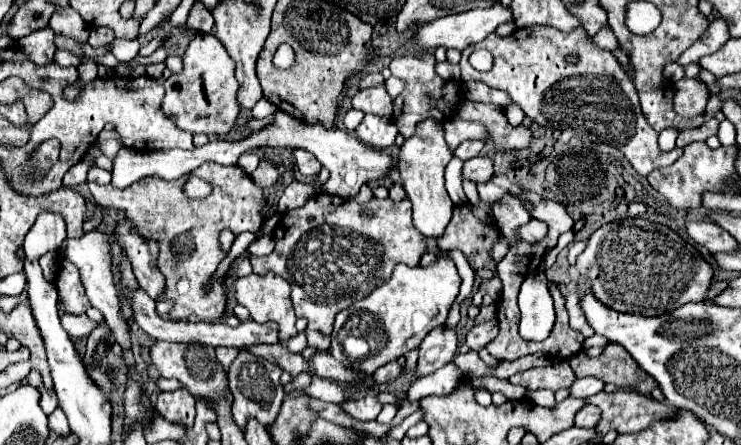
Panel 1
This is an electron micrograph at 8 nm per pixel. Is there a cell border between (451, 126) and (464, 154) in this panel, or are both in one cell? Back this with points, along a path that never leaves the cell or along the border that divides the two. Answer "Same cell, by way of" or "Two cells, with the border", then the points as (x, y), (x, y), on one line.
Two cells, with the border (453, 152), (464, 141), (478, 140), (483, 141), (485, 143), (483, 153)

